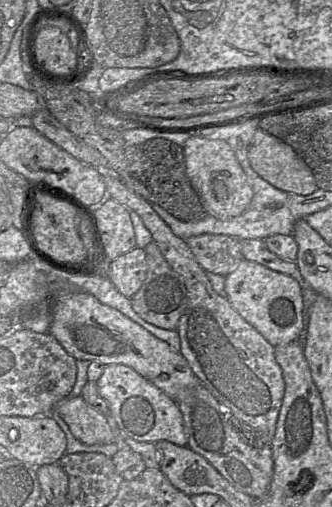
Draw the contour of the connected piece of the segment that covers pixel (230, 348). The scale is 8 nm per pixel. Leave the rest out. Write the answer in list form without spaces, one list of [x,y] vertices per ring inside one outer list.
[[[104,172],[108,198],[117,201],[128,210],[137,213],[150,232],[169,267],[182,279],[186,289],[186,305],[178,320],[176,331],[180,341],[179,353],[186,359],[189,367],[200,383],[213,395],[219,404],[229,411],[235,419],[250,427],[247,441],[257,447],[270,445],[275,434],[276,422],[284,394],[282,371],[274,356],[274,347],[231,306],[225,296],[217,294],[185,240],[175,236],[170,228],[153,210],[150,203],[132,192],[113,172]]]

